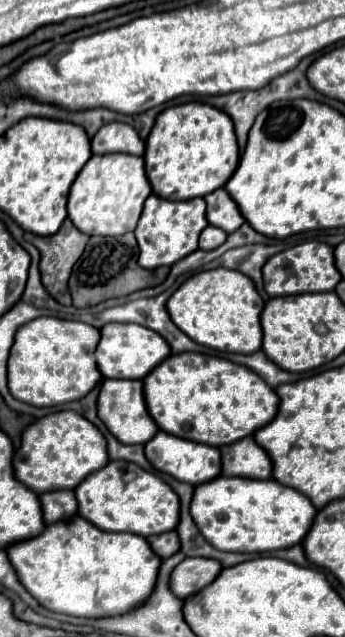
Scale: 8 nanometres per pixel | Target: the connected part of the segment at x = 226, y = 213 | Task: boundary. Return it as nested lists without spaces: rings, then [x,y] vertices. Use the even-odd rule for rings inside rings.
[[[224,188],[206,194],[204,200],[208,204],[206,216],[212,226],[218,226],[220,230],[226,230],[230,234],[246,222],[238,210],[238,204],[230,198],[230,194]]]

